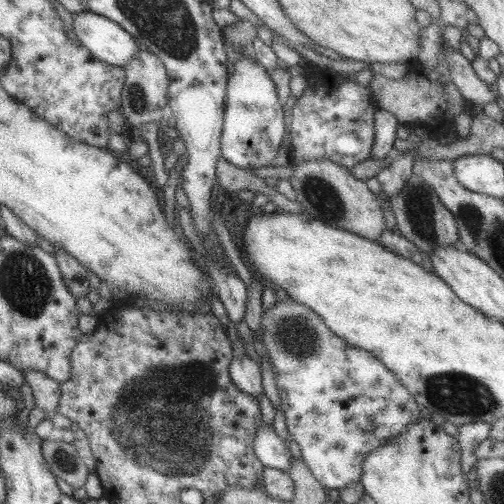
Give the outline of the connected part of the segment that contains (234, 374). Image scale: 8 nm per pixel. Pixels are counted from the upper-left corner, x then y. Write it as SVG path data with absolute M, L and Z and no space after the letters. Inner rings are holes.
M246 354L232 357L228 374L233 385L245 394L259 398L259 393L263 393L260 364L255 363L255 360L252 360Z

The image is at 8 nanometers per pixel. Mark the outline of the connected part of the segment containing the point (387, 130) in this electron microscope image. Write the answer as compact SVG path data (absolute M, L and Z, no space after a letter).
M381 109L373 112L374 116L374 142L369 158L382 159L393 152L393 140L397 130L398 120L393 116L393 111Z

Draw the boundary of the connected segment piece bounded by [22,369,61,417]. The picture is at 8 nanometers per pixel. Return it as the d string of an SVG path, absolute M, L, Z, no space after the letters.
M29 369L22 371L24 382L32 390L32 397L37 409L50 416L57 410L61 390L59 383L45 376L39 369Z

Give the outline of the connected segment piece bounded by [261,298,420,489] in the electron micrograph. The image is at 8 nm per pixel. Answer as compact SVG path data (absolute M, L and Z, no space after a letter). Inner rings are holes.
M285 298L262 312L261 341L271 358L280 408L303 462L325 489L359 481L365 455L419 419L420 406L370 352L347 346L307 306Z

